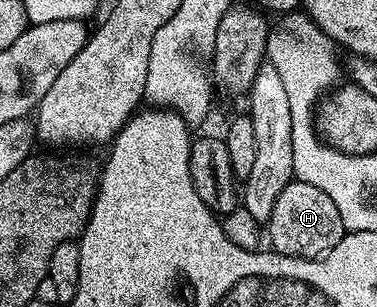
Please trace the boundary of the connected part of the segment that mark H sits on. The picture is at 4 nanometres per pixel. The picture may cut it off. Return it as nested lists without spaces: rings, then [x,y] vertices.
[[[296,179],[279,191],[279,199],[275,199],[275,207],[267,222],[267,241],[273,244],[270,245],[272,252],[288,257],[320,259],[345,238],[346,232],[343,219],[339,219],[339,207],[331,203],[331,198],[323,195],[319,187],[311,187],[311,183]]]

